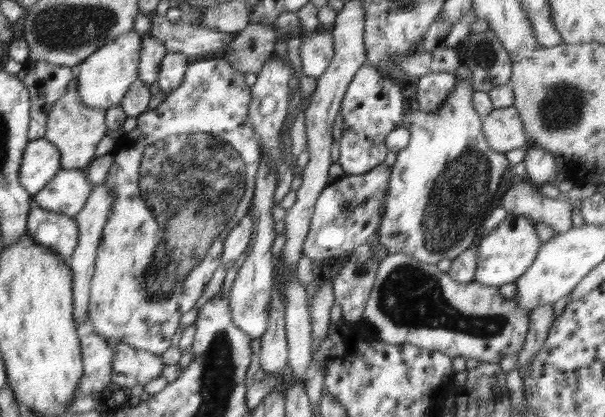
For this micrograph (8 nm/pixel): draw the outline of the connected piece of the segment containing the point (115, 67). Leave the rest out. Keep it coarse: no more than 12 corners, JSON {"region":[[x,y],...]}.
{"region":[[135,30],[95,51],[76,68],[81,104],[120,106],[138,79]]}

